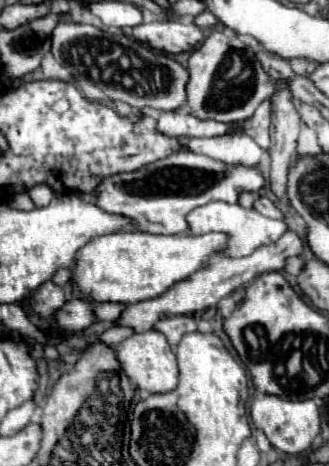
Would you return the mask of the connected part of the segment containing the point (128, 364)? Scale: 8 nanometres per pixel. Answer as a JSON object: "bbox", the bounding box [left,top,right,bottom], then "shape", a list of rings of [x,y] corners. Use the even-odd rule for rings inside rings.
{"bbox":[115,329,177,393],"shape":[[[149,329],[147,333],[133,333],[129,339],[121,341],[115,349],[117,361],[125,375],[131,379],[131,383],[139,389],[145,389],[149,393],[165,393],[177,387],[177,361],[175,353],[169,347],[163,333]]]}

